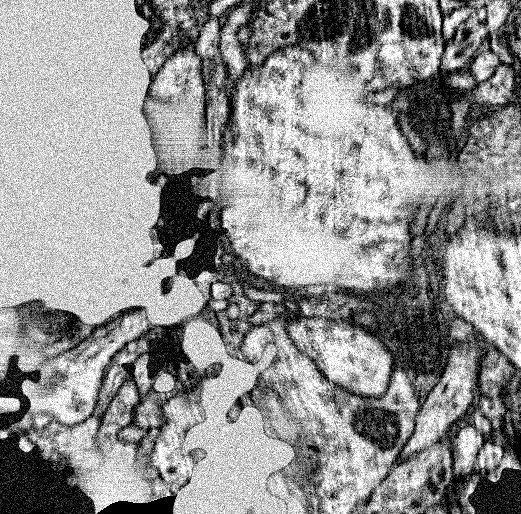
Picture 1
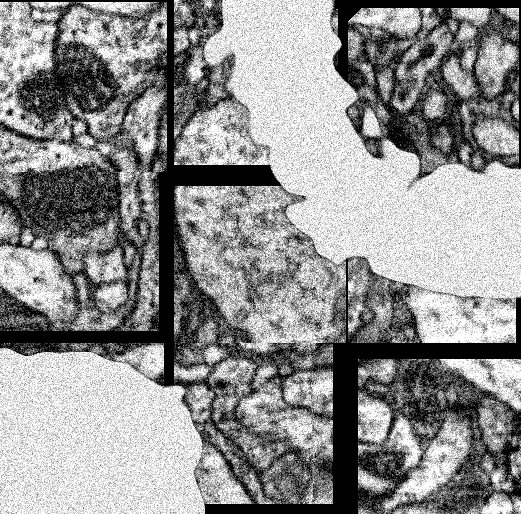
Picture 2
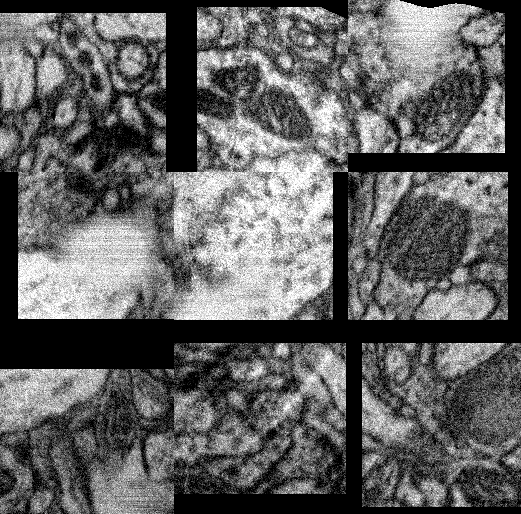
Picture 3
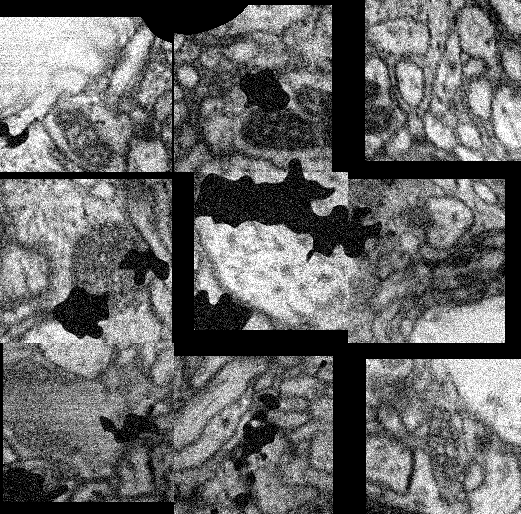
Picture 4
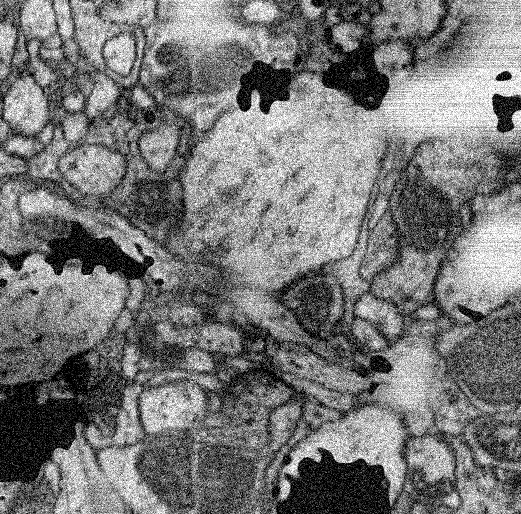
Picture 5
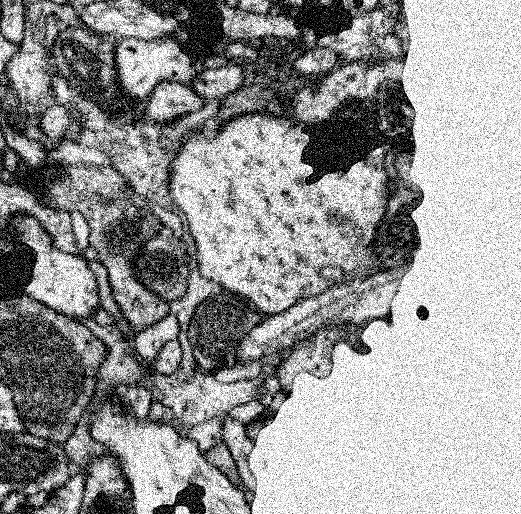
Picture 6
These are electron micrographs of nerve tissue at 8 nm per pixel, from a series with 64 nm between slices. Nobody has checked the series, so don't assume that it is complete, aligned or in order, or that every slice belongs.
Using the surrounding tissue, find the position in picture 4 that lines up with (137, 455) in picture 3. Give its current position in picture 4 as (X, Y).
(419, 470)

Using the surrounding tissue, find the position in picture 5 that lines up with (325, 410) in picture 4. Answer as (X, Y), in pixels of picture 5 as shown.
(194, 361)

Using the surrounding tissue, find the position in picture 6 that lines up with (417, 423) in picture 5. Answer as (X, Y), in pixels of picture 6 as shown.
(126, 455)

